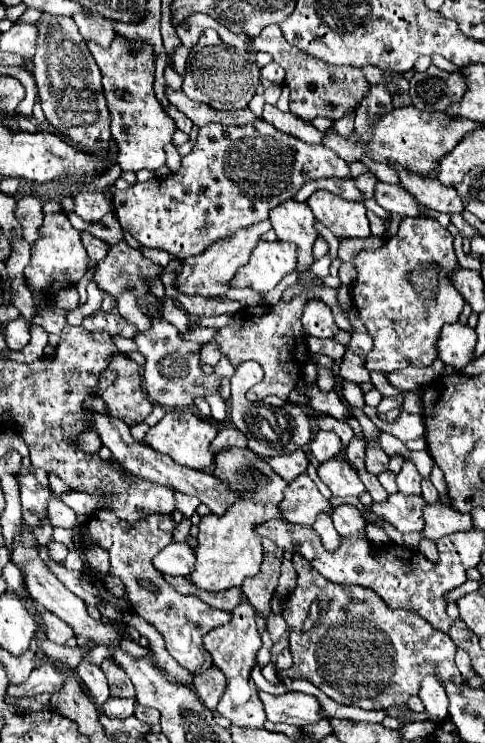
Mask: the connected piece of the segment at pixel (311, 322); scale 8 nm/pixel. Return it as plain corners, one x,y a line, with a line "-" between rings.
309,299
309,303
305,303
301,323
305,333
315,337
333,337
337,333
331,309
323,299

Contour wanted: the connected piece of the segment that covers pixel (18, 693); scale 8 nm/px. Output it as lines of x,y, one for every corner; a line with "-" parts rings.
45,659
37,669
33,669
33,673
29,675
29,679
23,685
9,685
7,695
15,695
15,697
23,697
23,695
41,695
41,693
57,693
57,689
61,687
61,673
57,673
57,669
53,669
53,661

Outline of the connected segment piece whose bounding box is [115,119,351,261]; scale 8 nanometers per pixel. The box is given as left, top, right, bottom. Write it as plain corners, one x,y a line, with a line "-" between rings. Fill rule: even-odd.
265,119
255,123
229,127
229,125
205,125
199,129
193,151
183,157
181,169
167,179
151,179
135,183
129,189
115,191
115,215
125,231
129,231
141,245
157,247
171,253
177,259
185,259
201,253
217,239
231,237
237,229
265,221
269,211
279,203
293,199
301,185
309,179
321,177
351,177
349,165
323,145
305,145
279,129
273,129

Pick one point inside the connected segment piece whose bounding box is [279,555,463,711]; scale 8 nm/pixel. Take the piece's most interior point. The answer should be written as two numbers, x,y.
360,652

